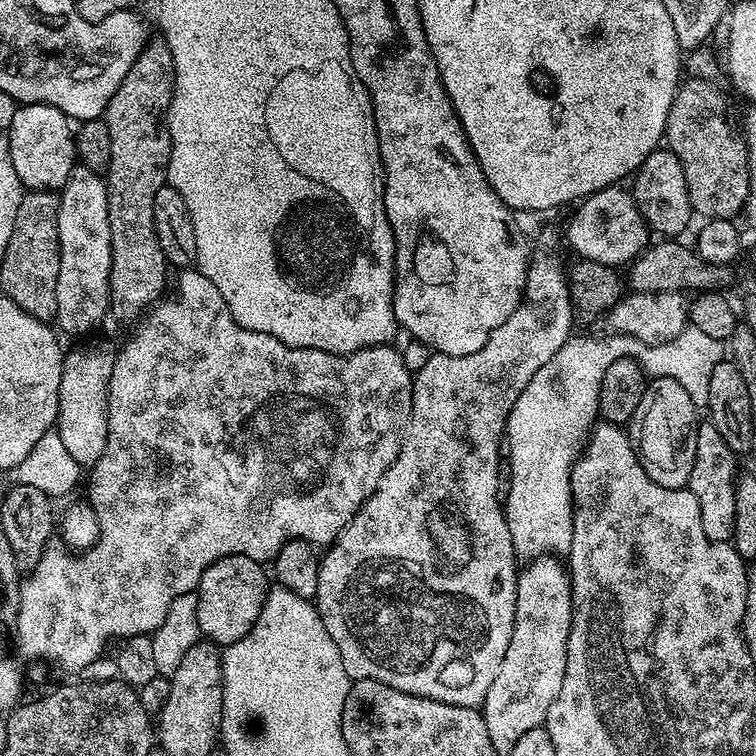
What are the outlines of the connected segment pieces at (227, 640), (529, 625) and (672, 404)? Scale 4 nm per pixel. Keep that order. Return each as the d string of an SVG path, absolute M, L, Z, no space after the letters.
M227 556L208 567L194 592L201 637L217 646L227 646L241 640L252 629L270 587L264 568L261 561L245 556Z
M536 558L531 561L529 568L521 567L516 577L516 617L512 623L512 636L500 658L492 681L484 695L482 715L486 722L486 730L490 734L490 742L497 753L506 754L522 734L528 730L541 727L546 710L558 692L564 673L564 651L568 645L568 631L572 629L572 585L570 577L563 565L558 566L548 558Z
M660 382L657 388L650 387L643 393L639 404L628 417L626 435L644 467L644 472L658 486L682 488L688 482L690 463L690 433L693 431L690 401L676 384Z

